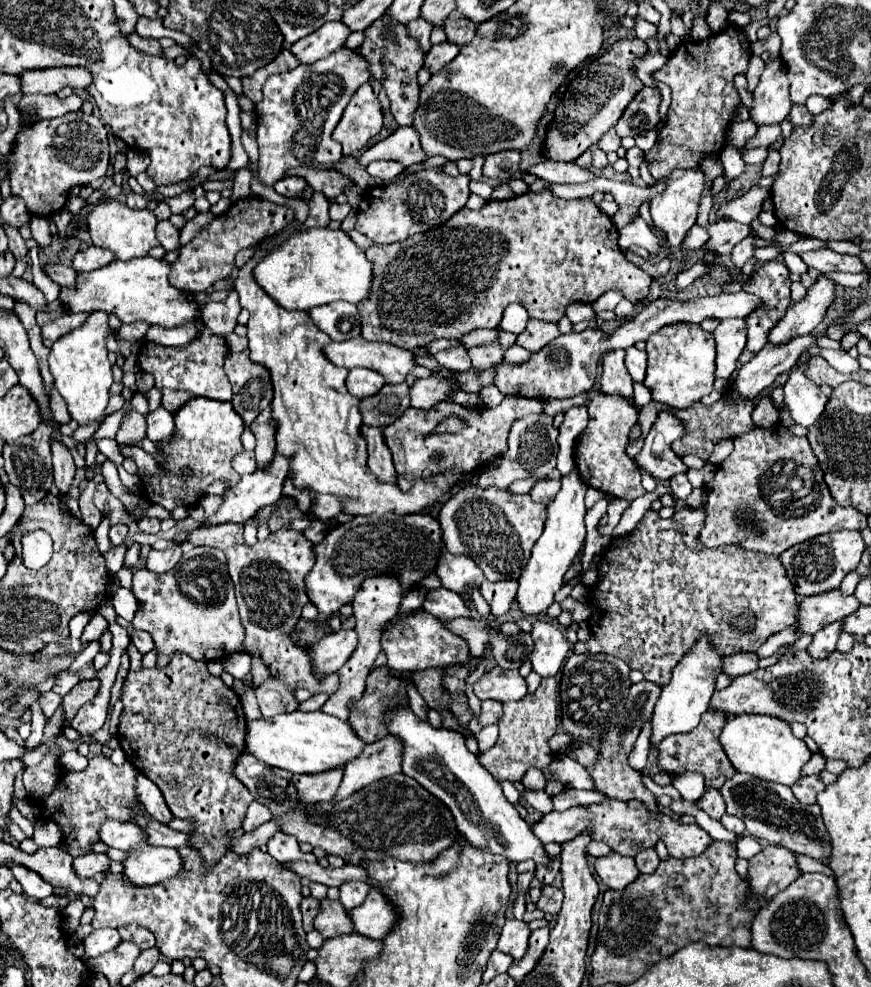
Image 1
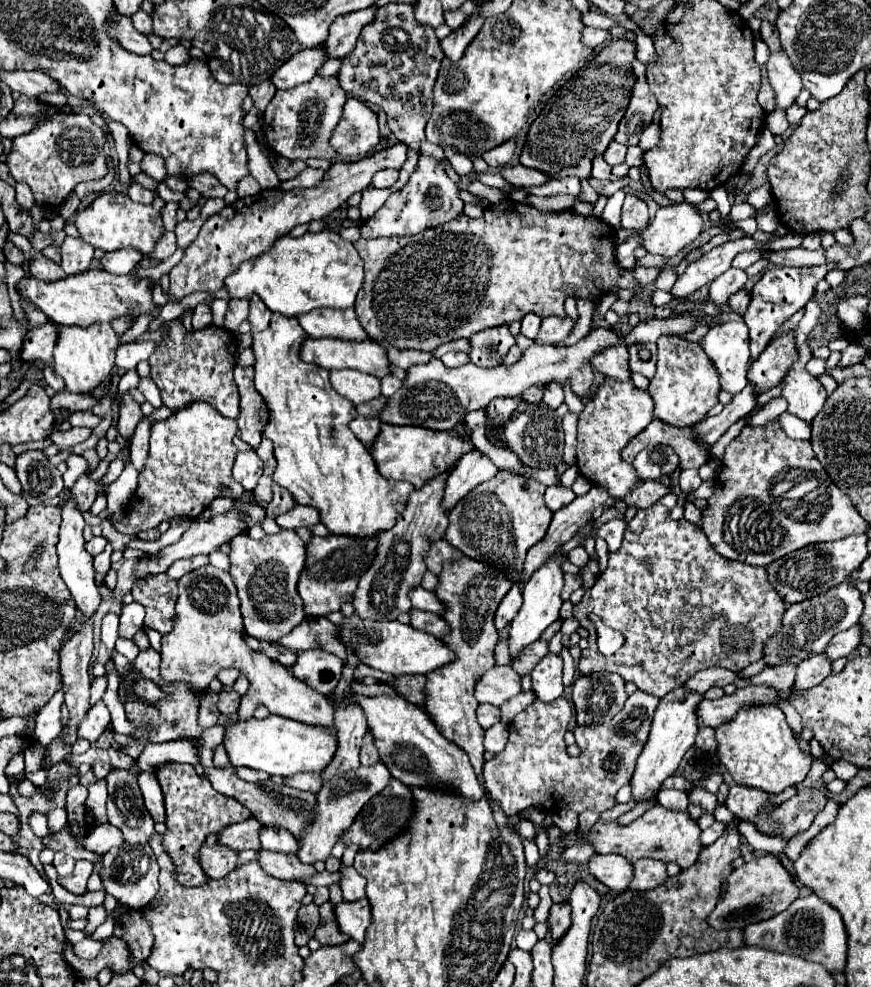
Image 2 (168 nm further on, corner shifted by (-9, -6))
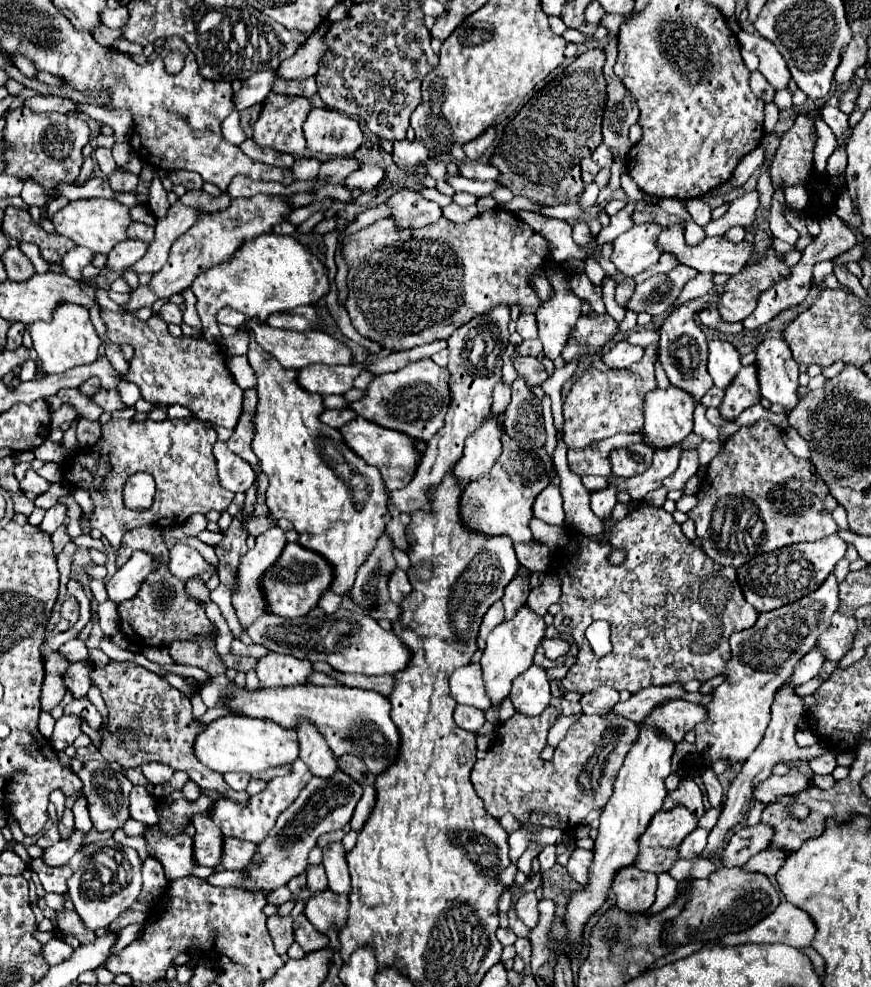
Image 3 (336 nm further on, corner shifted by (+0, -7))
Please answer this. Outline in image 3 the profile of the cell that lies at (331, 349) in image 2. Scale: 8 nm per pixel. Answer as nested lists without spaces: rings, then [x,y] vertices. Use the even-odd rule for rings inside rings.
[[[245,323],[245,327],[255,333],[257,343],[267,353],[271,353],[285,369],[299,371],[299,369],[303,369],[307,365],[313,365],[313,363],[325,363],[325,365],[351,365],[353,363],[353,351],[345,343],[341,343],[339,339],[335,339],[329,333],[323,333],[323,331],[299,333],[299,331],[275,329],[275,327],[269,327],[265,323],[261,323],[261,325],[257,325],[257,323]]]

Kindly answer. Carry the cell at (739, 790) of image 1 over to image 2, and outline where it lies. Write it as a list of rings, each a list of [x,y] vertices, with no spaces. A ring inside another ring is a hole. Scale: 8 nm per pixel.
[[[730,786],[726,808],[736,816],[754,822],[754,814],[758,814],[758,806],[772,806],[768,804],[768,796],[770,796],[768,792],[754,790],[748,786]]]

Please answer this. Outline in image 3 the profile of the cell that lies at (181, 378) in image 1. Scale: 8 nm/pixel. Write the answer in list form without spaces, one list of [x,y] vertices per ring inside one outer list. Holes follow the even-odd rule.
[[[101,309],[101,319],[107,327],[107,337],[113,343],[131,343],[135,347],[135,357],[129,363],[127,379],[137,383],[145,401],[153,405],[183,405],[197,419],[233,429],[241,415],[243,389],[233,381],[225,353],[219,343],[209,343],[205,337],[173,337],[167,323],[153,315],[147,321],[139,321],[131,313],[113,313]]]

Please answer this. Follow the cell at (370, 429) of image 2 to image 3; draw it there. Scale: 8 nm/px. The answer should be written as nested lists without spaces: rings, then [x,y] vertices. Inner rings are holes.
[[[327,409],[321,415],[321,421],[331,425],[331,427],[343,427],[347,423],[351,423],[353,419],[357,419],[357,415],[353,415],[353,409]]]

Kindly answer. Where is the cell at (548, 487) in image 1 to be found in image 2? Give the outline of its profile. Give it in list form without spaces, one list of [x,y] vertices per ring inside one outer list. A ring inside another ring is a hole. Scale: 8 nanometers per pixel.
[[[562,484],[548,486],[548,488],[546,488],[546,494],[544,494],[546,506],[548,506],[552,512],[556,512],[556,510],[560,510],[562,506],[570,504],[574,498],[576,498],[576,494],[574,494],[570,488],[562,486]]]

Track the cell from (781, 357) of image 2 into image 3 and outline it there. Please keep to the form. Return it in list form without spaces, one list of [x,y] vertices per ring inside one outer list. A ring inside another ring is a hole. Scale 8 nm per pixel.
[[[757,363],[743,365],[735,375],[733,383],[725,389],[725,399],[719,405],[719,411],[725,419],[739,417],[741,411],[753,407],[761,401],[761,389],[757,383]]]

